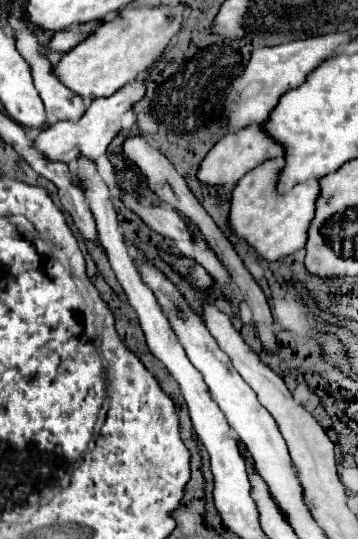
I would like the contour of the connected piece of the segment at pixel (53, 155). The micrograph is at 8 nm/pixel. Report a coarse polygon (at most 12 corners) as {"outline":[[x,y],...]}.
{"outline":[[142,77],[92,101],[76,123],[54,123],[32,147],[48,161],[96,163],[122,115],[144,97]]}

